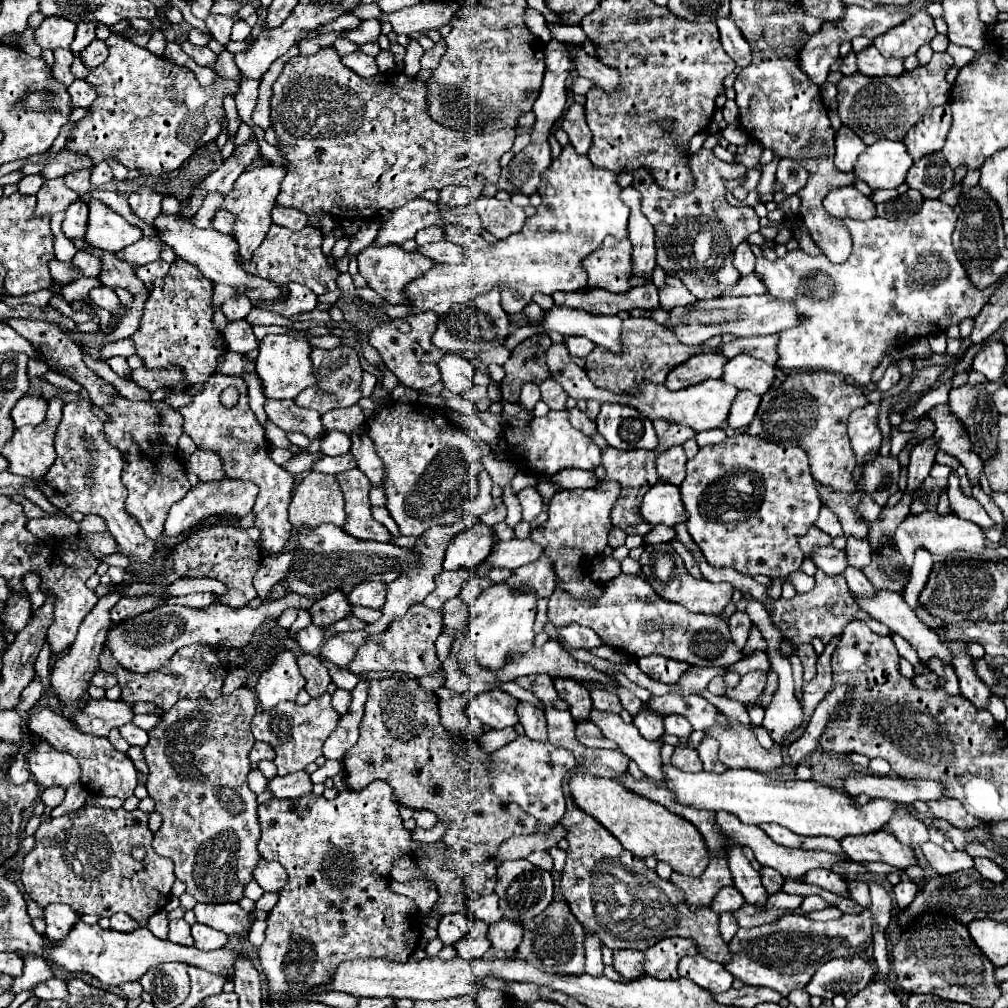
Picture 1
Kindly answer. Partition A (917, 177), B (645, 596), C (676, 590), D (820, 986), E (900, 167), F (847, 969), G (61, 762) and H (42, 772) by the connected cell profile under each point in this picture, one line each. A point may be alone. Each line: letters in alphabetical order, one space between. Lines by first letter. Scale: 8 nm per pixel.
A
B
C
D F
E
G H

